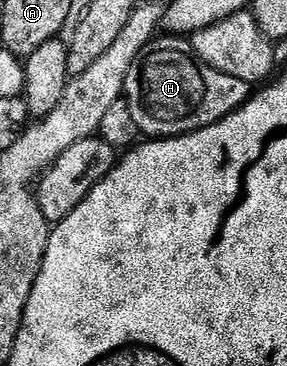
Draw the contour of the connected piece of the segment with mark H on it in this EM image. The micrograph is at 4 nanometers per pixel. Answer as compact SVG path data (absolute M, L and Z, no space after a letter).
M157 36L130 64L123 101L134 116L134 124L141 135L152 140L178 138L195 130L221 122L246 104L254 93L253 83L226 76L218 68L210 68L192 50L192 43L184 36Z

